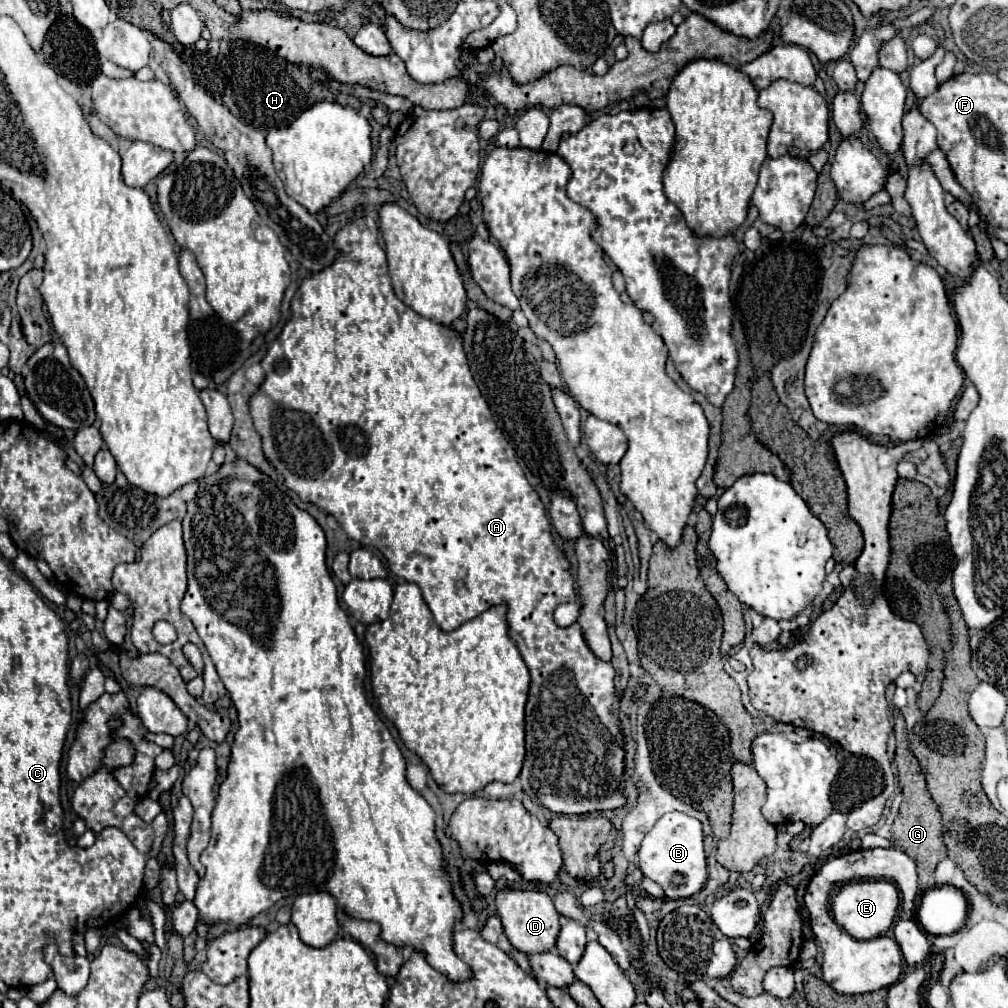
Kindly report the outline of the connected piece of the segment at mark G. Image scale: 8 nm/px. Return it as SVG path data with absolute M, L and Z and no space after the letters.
M893 710L895 718L895 738L897 738L897 752L895 752L895 764L899 770L899 784L903 790L903 802L899 808L899 816L895 818L891 826L891 848L897 848L905 852L909 858L915 860L917 864L917 874L919 874L919 888L927 890L933 886L933 872L935 866L941 860L941 814L931 800L931 794L927 790L925 778L921 774L917 758L909 750L907 742L907 732L905 732L905 720L899 710Z

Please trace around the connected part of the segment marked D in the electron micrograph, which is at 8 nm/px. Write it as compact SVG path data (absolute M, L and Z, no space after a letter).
M499 888L495 904L505 928L505 936L517 950L533 954L533 952L547 952L555 946L555 938L559 932L559 914L553 906L553 900L545 892Z

